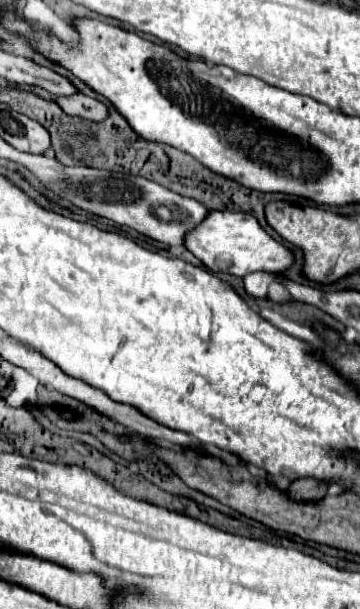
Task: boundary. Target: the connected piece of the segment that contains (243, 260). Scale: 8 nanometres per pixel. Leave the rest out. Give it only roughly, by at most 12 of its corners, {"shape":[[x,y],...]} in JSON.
{"shape":[[210,212],[186,248],[212,272],[284,272],[294,252],[252,214]]}

